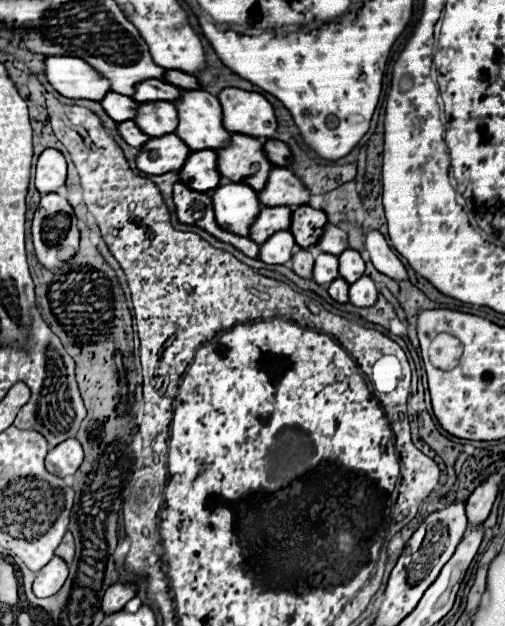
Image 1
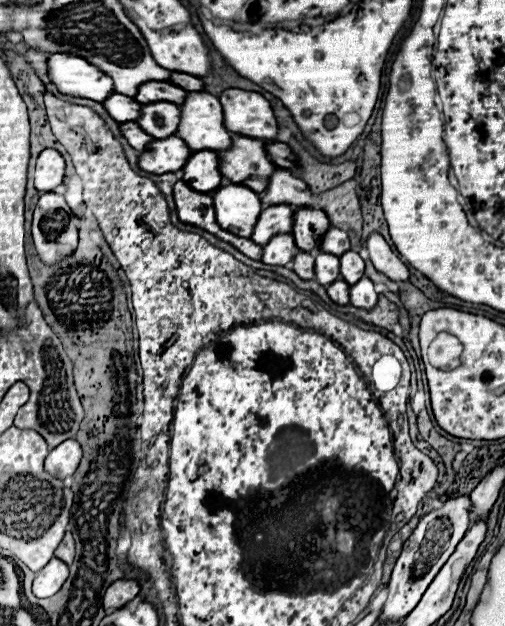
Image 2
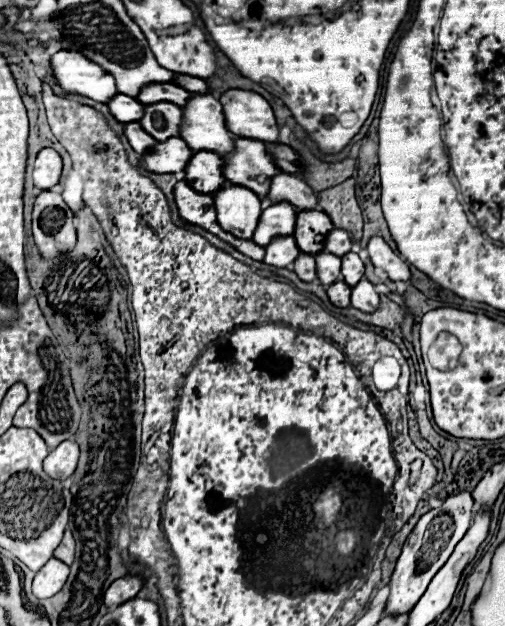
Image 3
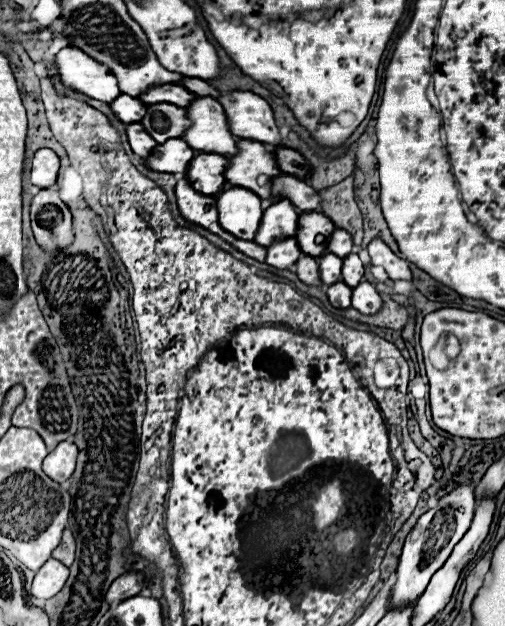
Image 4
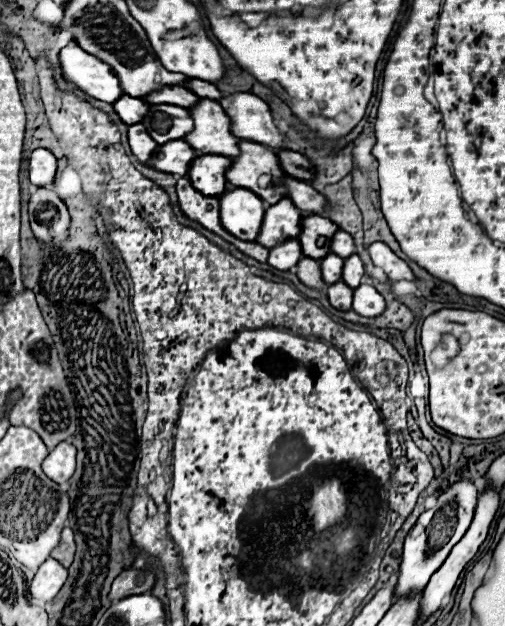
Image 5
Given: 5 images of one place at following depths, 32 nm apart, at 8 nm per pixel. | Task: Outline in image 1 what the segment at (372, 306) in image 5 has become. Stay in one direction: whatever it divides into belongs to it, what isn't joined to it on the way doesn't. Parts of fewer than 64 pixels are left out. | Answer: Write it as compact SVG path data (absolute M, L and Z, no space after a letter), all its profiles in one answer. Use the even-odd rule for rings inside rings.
M366 274L360 276L354 284L350 284L350 302L354 306L368 306L368 304L374 304L376 302L376 296L378 296L378 290L372 282L372 278L368 278Z

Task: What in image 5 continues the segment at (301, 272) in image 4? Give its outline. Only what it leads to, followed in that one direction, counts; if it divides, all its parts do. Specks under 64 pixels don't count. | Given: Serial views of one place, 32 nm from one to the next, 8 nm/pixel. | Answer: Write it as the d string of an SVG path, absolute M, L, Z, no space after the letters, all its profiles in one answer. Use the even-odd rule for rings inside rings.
M308 256L300 258L300 262L298 262L298 278L310 288L318 288L318 290L324 288L322 274L320 274L320 264L314 258L308 258Z

